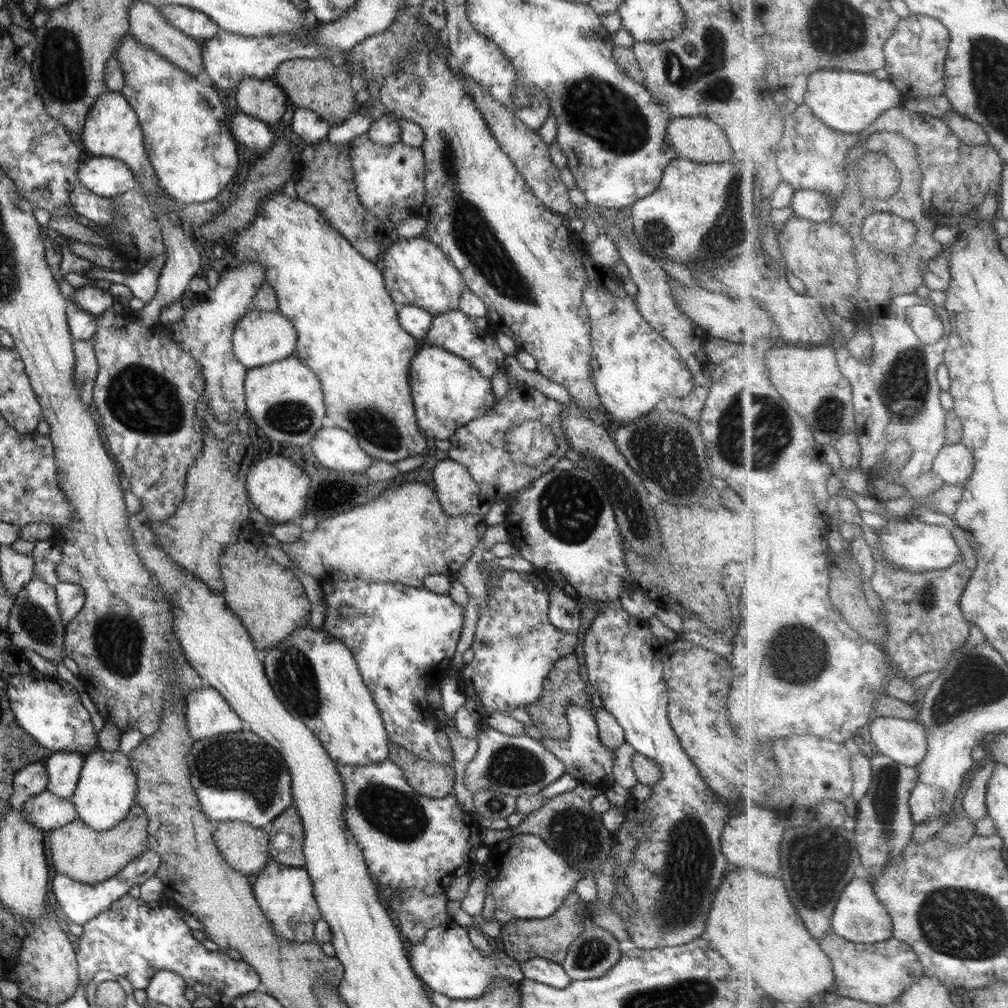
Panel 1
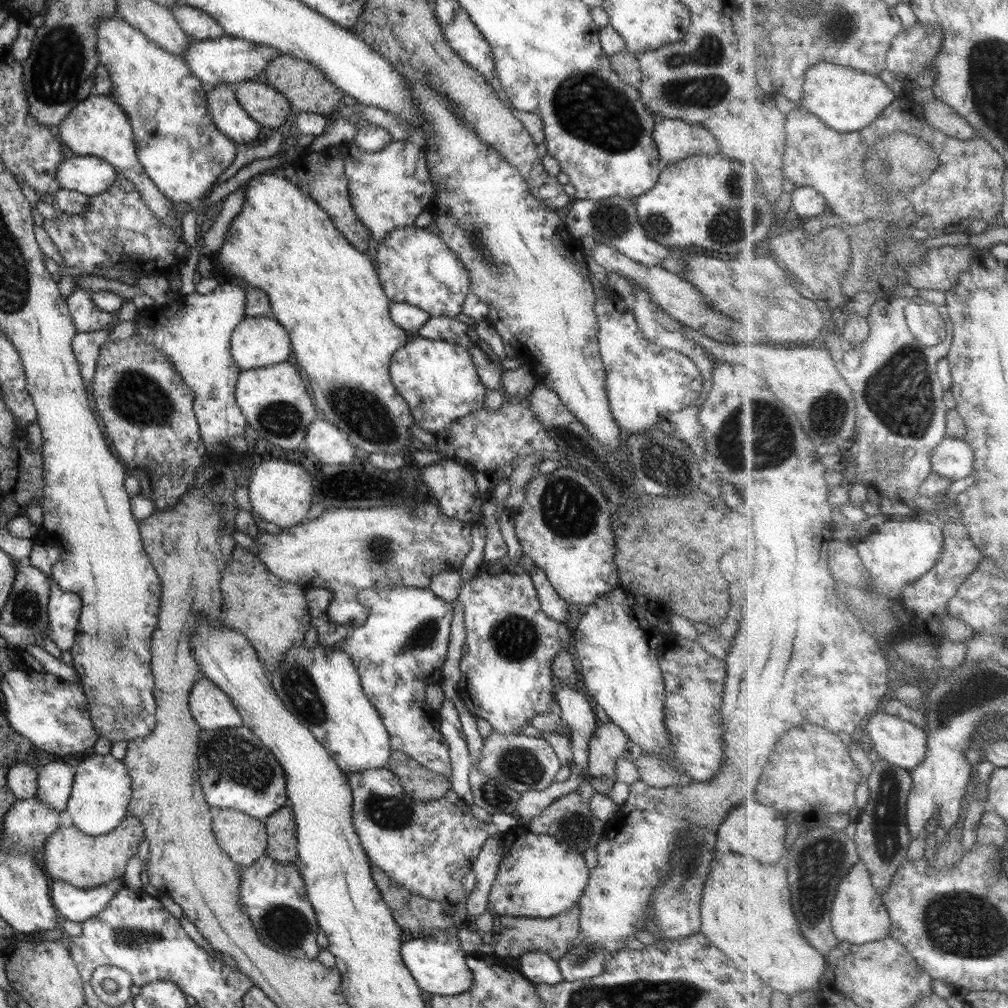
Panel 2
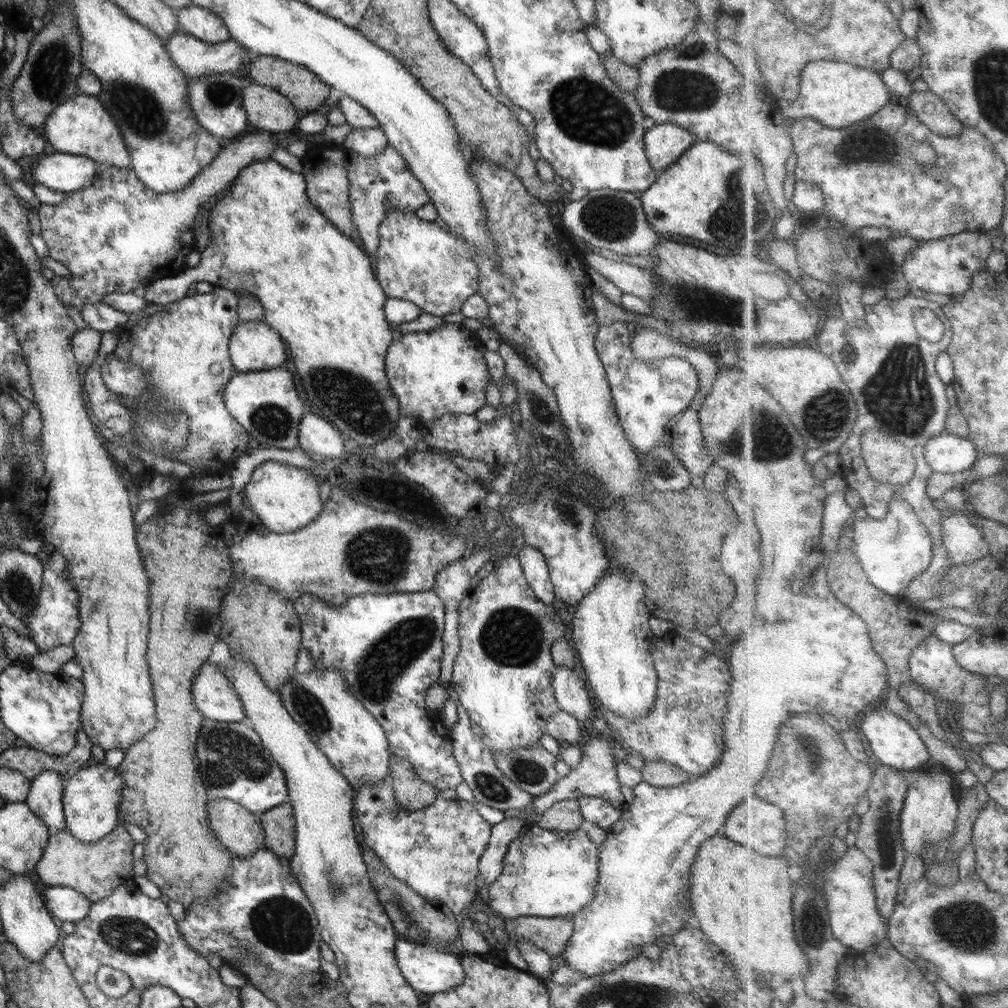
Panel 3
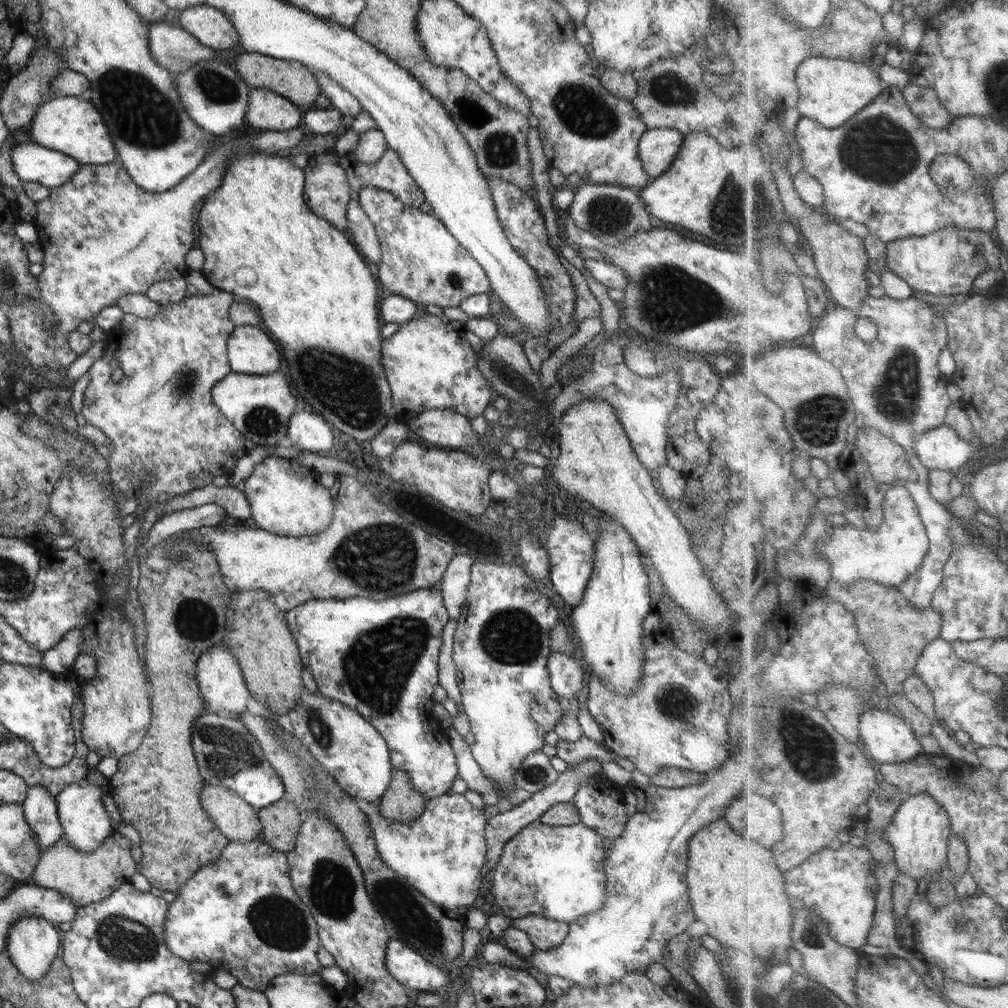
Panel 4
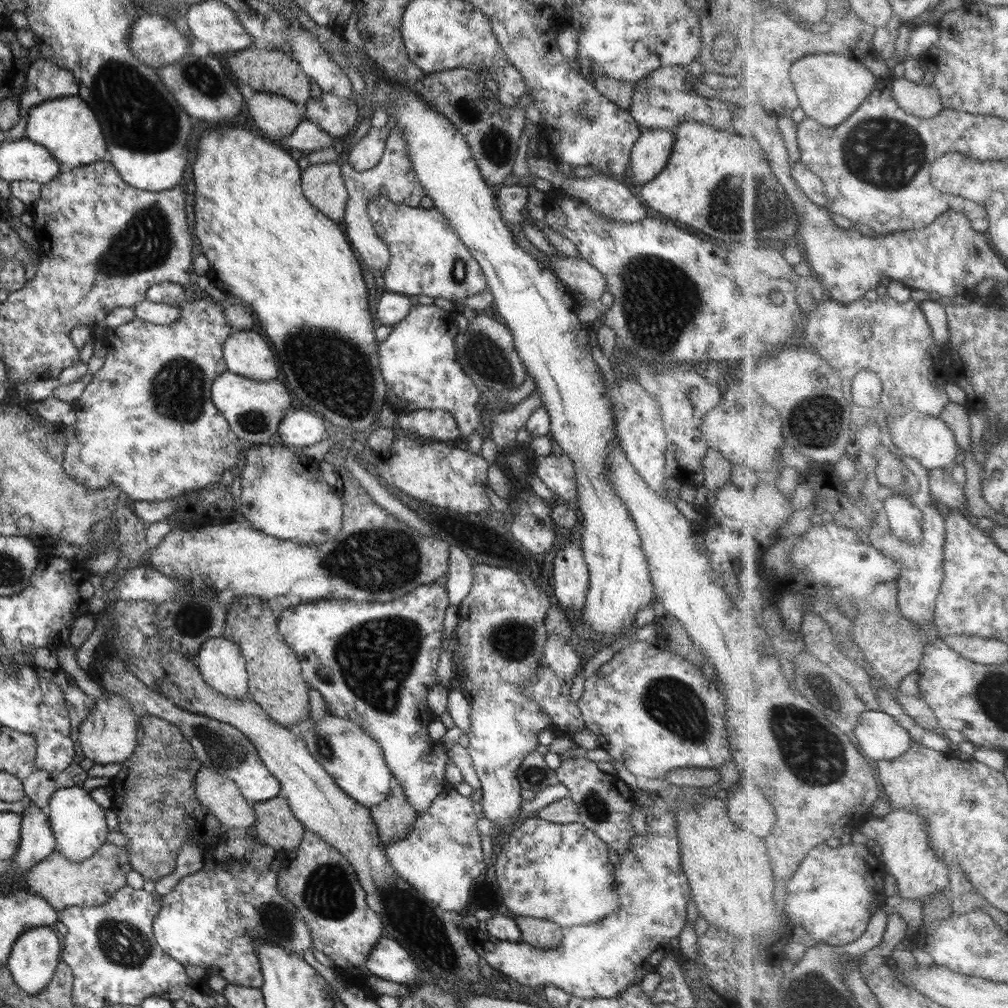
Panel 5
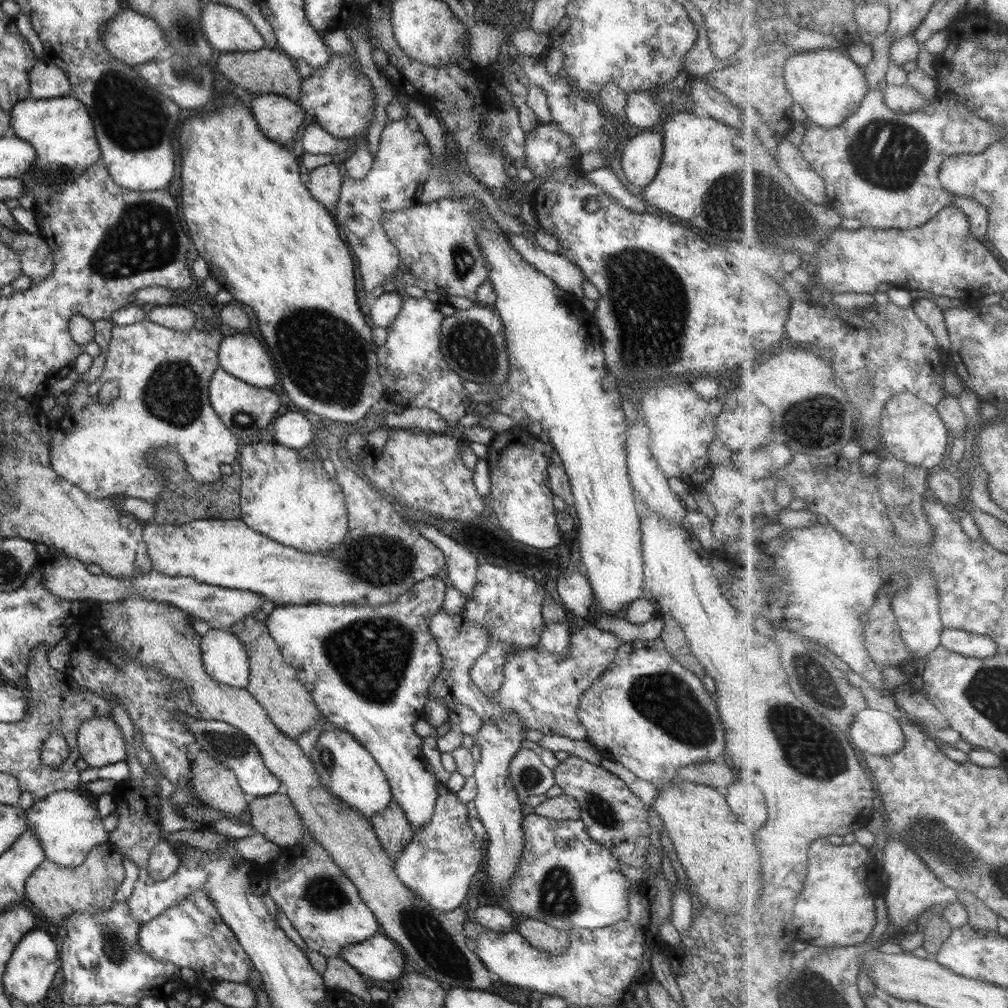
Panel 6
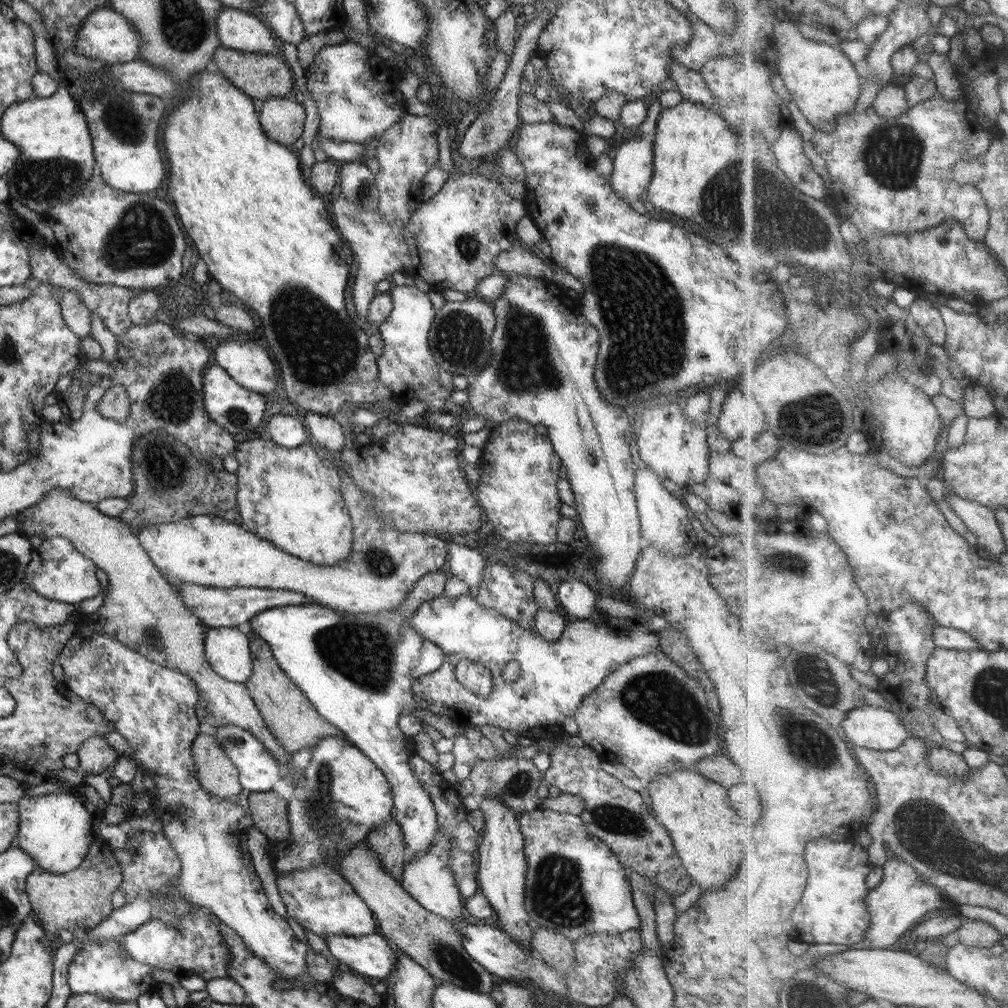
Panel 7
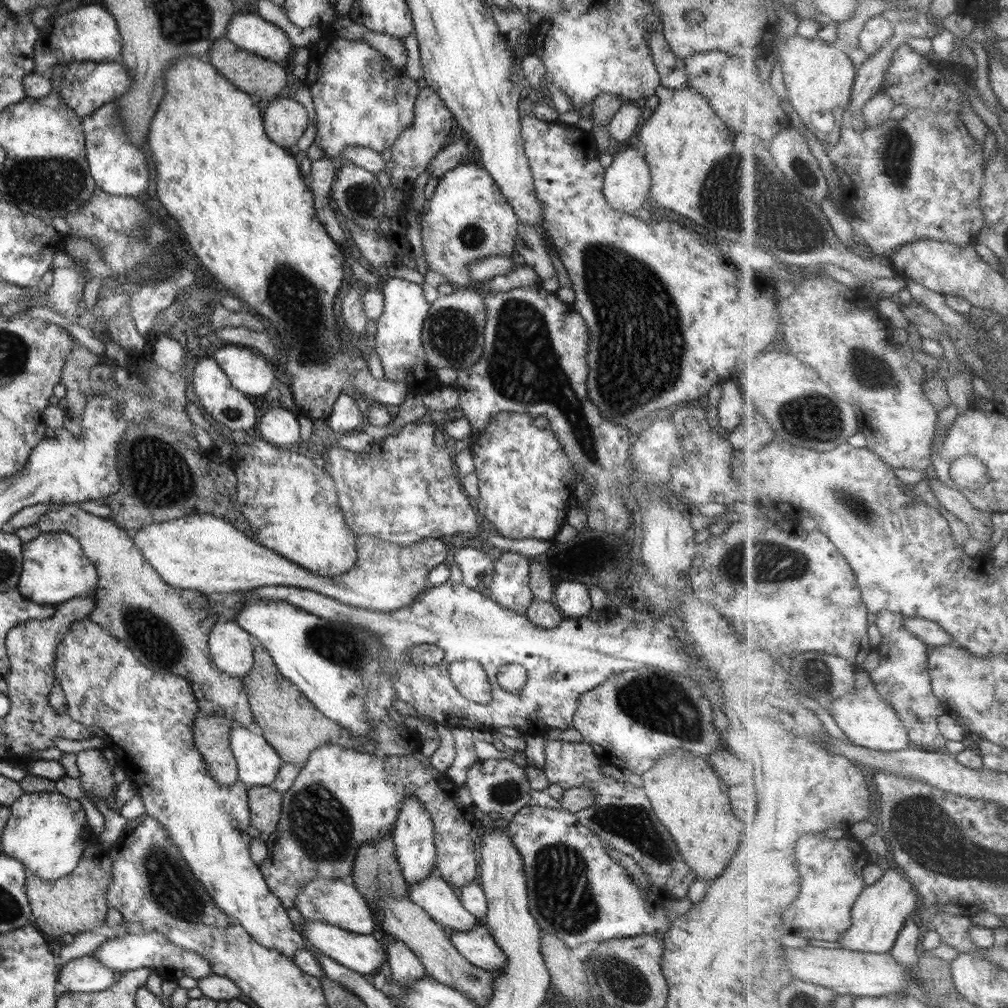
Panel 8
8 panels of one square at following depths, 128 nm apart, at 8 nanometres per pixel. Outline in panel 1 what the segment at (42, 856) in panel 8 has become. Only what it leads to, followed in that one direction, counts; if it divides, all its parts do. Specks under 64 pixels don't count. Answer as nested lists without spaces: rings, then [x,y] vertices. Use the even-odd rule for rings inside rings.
[[[96,748],[84,758],[80,778],[69,800],[76,806],[78,819],[84,825],[88,824],[92,830],[110,830],[120,825],[135,805],[137,780],[126,755],[119,751],[107,752]]]

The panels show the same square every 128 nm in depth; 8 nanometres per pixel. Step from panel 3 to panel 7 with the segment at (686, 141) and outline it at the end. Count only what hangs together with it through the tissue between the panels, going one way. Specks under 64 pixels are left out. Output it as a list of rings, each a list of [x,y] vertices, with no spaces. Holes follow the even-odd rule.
[[[641,137],[623,143],[616,151],[609,183],[624,204],[645,198],[653,173],[653,154],[653,143]]]

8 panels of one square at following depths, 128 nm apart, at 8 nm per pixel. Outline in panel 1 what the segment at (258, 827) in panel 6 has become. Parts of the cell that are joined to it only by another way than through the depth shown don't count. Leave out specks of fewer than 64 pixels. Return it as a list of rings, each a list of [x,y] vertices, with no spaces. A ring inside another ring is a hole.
[[[294,806],[289,807],[272,822],[268,845],[271,858],[289,867],[303,867],[303,840],[302,819]]]

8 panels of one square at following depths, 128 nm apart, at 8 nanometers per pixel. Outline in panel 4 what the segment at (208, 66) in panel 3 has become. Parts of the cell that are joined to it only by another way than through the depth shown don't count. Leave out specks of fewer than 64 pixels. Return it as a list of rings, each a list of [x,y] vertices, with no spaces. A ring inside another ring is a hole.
[[[163,21],[149,25],[148,50],[158,66],[174,74],[196,66],[202,60],[219,58],[219,52],[204,46],[182,27]]]

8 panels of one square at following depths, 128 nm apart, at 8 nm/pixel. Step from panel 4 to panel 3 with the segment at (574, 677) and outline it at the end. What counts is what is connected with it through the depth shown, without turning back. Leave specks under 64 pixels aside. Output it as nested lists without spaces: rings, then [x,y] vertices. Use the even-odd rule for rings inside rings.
[[[557,666],[552,675],[552,688],[560,708],[582,724],[595,718],[594,699],[588,684],[573,669]]]

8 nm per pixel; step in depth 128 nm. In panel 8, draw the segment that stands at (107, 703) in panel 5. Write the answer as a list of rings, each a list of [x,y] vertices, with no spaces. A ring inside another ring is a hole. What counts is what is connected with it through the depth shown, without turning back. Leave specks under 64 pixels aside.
[[[98,748],[82,750],[76,753],[76,765],[80,771],[80,784],[84,796],[97,796],[102,800],[111,800],[110,794],[117,788],[113,770],[108,768],[108,761]]]

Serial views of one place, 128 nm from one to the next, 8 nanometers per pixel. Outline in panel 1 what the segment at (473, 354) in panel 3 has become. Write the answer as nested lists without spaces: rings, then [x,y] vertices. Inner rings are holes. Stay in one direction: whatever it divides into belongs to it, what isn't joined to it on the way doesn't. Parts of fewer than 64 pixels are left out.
[[[424,344],[415,354],[409,364],[409,385],[412,393],[413,408],[417,418],[417,425],[421,432],[429,438],[438,440],[449,439],[457,428],[477,419],[480,415],[484,416],[494,408],[497,403],[496,397],[491,387],[491,379],[484,378],[476,367],[469,364],[464,358],[452,354],[452,351],[444,347],[431,344]]]

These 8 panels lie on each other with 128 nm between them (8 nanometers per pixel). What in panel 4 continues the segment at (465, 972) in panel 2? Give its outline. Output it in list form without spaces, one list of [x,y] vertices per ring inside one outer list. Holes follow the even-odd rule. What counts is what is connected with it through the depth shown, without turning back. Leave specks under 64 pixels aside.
[[[390,939],[384,957],[385,969],[407,989],[435,992],[448,984],[448,973],[428,962],[419,952],[400,940]]]

